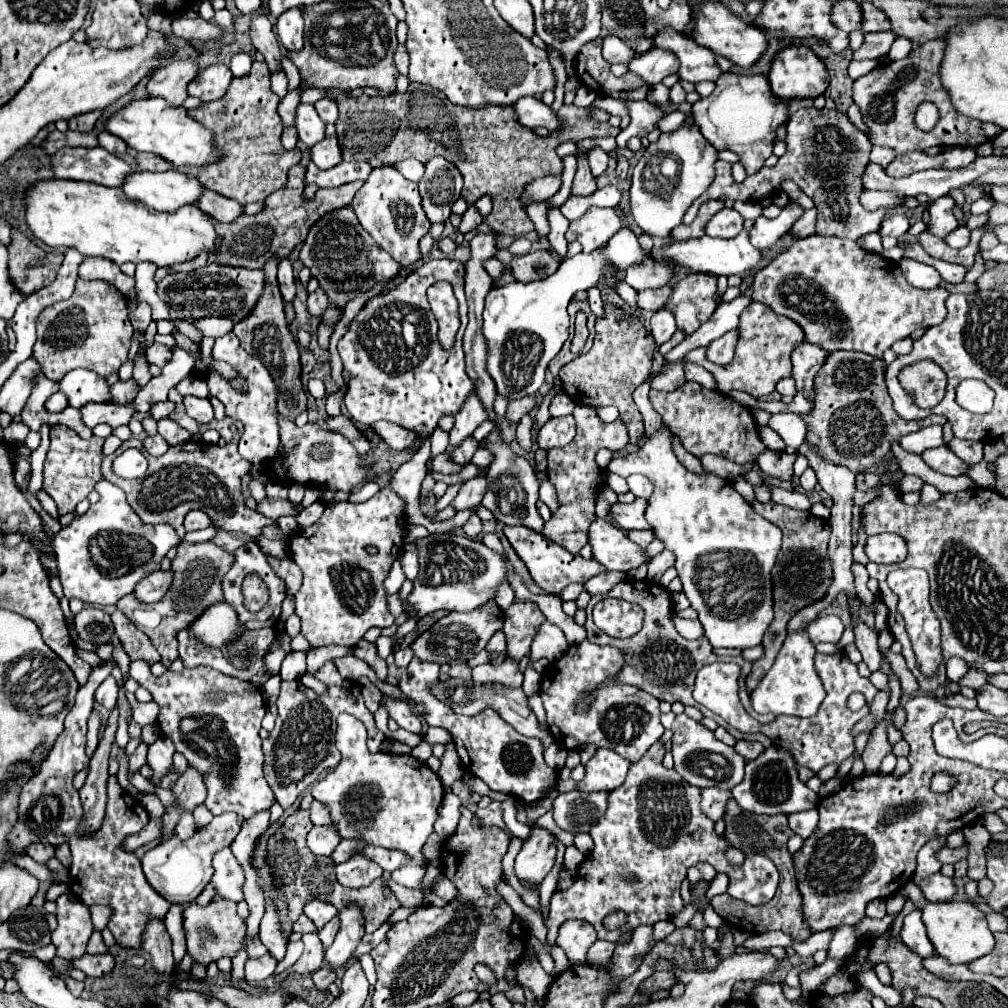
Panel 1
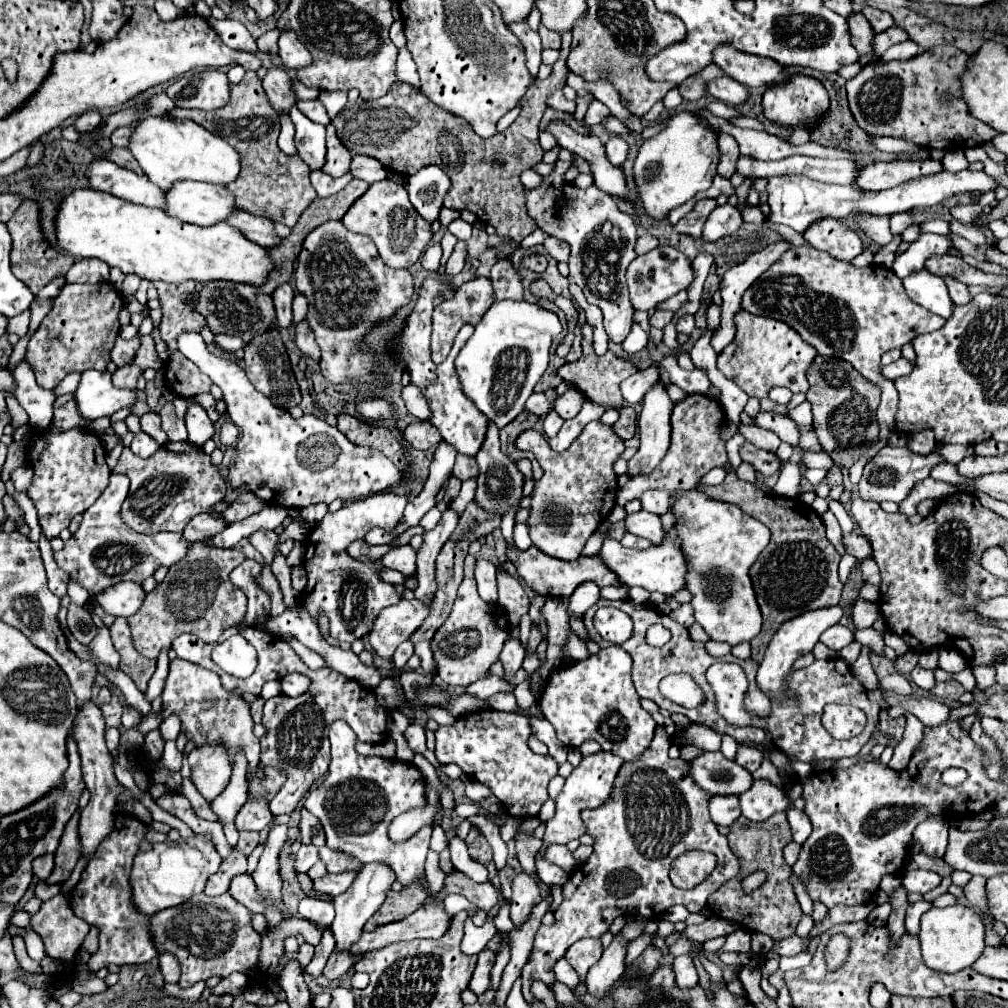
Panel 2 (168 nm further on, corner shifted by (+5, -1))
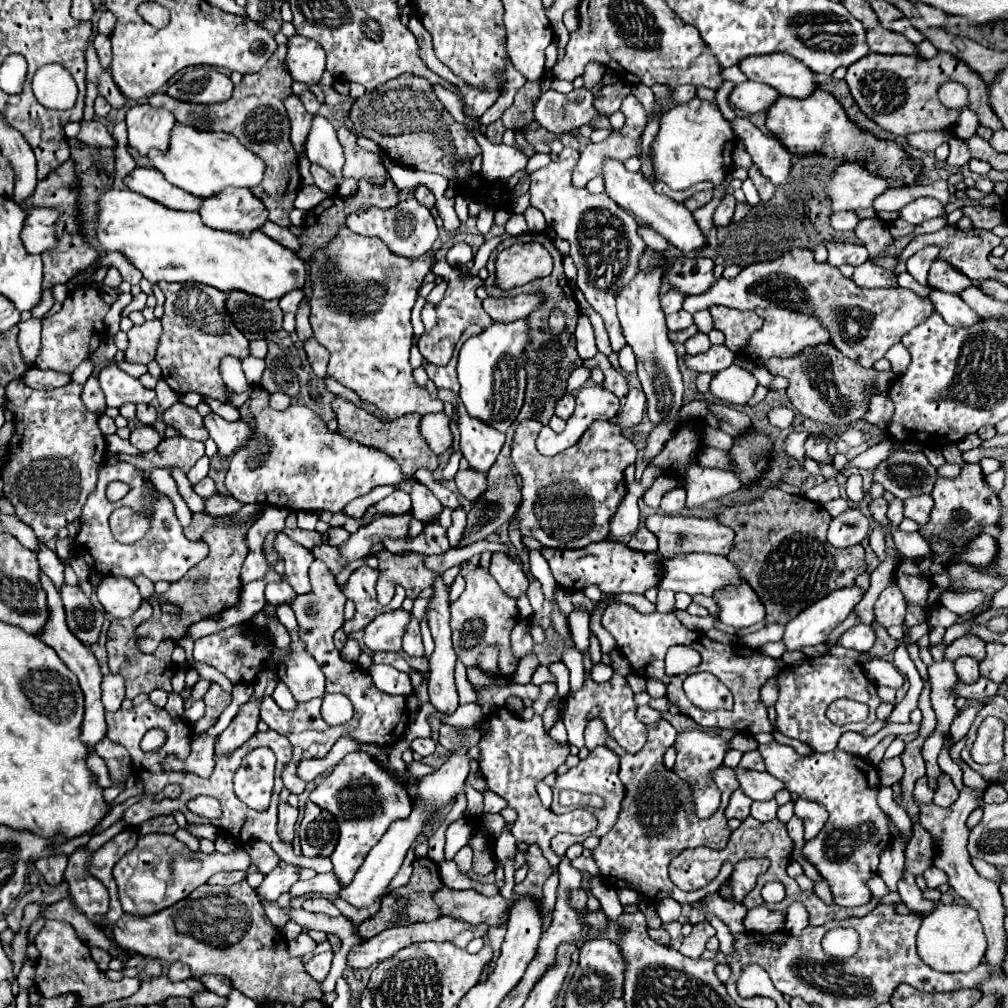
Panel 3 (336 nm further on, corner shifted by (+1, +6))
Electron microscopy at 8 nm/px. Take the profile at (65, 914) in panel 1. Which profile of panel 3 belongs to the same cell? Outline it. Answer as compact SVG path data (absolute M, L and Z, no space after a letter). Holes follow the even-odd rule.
M47 920L45 926L41 928L41 932L35 936L35 946L41 952L39 962L37 962L35 984L45 998L73 992L73 994L81 996L83 1006L97 1006L97 1004L105 1004L111 1000L127 998L139 990L141 982L137 978L121 978L119 982L107 980L105 974L101 974L101 970L93 962L93 958L89 954L89 946L77 936L75 928L67 922Z

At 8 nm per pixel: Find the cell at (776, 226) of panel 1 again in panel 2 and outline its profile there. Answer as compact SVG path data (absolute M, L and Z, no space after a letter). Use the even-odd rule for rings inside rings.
M939 171L935 175L925 175L921 179L913 179L907 181L899 187L887 189L887 191L879 191L879 193L865 193L859 191L855 185L845 187L845 185L831 185L831 183L821 183L821 181L813 181L809 177L769 177L767 179L767 193L769 193L769 219L773 223L783 223L793 227L797 233L805 233L807 227L811 227L811 223L817 223L819 219L843 219L847 215L857 215L857 213L871 213L871 215L893 215L893 213L901 213L901 211L911 211L911 209L919 209L919 207L931 207L937 205L939 201L953 197L957 193L971 193L971 191L993 191L999 183L993 181L985 171L957 171L957 173L949 173L949 171Z

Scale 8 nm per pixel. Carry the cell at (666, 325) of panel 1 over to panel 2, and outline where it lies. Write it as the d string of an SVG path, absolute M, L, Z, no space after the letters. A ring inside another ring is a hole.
M655 309L653 313L651 313L651 327L659 327L659 329L663 329L669 321L673 319L673 311L667 311L667 309Z

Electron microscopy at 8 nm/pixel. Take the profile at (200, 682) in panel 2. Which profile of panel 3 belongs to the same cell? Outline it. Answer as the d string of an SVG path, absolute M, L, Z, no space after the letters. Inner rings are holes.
M211 682L211 686L209 686L209 690L207 690L203 700L205 700L205 716L193 724L195 732L207 730L213 724L213 720L219 718L223 708L231 702L231 696L217 682Z

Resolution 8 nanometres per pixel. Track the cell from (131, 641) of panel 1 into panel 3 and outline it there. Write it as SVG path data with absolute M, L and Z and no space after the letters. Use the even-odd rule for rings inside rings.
M143 600L139 610L129 618L113 618L111 628L107 632L107 652L109 652L109 668L113 674L119 674L125 678L125 692L127 698L133 700L137 694L149 694L155 688L161 688L165 692L171 692L171 676L175 674L175 664L171 662L171 652L175 648L173 640L163 640L159 650L155 654L141 654L135 644L133 628L147 620L151 616L153 608L149 602Z

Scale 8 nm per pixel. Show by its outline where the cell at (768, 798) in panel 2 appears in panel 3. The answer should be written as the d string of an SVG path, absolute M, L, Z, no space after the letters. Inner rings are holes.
M765 800L765 802L753 802L751 806L751 816L757 818L759 822L767 822L773 820L777 816L777 800Z

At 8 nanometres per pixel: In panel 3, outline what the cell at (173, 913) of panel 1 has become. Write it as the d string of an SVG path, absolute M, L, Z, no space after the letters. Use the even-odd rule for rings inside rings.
M173 962L171 968L169 968L169 972L167 972L167 978L173 980L173 982L179 982L179 980L187 980L187 978L191 978L191 972L189 972L189 968L187 968L185 964Z

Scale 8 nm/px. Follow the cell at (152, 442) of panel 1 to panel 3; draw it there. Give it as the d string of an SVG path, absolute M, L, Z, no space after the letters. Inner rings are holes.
M139 426L139 428L135 428L135 430L131 432L131 438L129 438L129 442L131 442L137 450L141 450L141 452L153 450L155 446L159 446L161 440L163 440L161 434L159 434L155 428L151 428L151 426Z

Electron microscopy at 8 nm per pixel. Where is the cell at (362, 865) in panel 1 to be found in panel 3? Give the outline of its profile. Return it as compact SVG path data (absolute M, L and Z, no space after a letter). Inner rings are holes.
M335 872L327 874L317 874L311 880L299 880L291 888L291 896L301 896L301 894L323 894L323 896L335 896L341 890L341 882L337 880Z

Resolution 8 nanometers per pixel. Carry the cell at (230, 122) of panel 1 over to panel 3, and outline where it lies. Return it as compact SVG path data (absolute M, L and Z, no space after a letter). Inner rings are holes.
M281 44L275 54L269 58L269 62L257 72L257 74L247 74L243 76L241 84L235 86L233 96L227 102L221 104L211 104L211 106L199 106L199 104L185 104L167 94L153 94L147 100L155 107L165 106L173 108L171 112L175 114L178 122L191 124L201 130L213 130L213 132L229 132L239 138L239 142L257 154L267 166L265 174L259 186L251 188L253 196L257 196L263 204L267 204L269 220L281 226L289 226L289 214L293 210L293 202L297 198L297 190L301 188L301 174L297 166L297 154L295 148L289 140L289 118L283 106L285 96L291 94L291 76L283 70L283 60L285 60L285 46Z

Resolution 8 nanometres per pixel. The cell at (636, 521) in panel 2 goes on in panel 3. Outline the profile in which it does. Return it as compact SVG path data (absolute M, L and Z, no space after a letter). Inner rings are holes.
M651 514L645 520L645 526L661 540L659 550L665 556L673 556L673 552L709 552L727 556L733 548L733 530L715 522L715 520L699 520L693 516L669 516L669 514Z

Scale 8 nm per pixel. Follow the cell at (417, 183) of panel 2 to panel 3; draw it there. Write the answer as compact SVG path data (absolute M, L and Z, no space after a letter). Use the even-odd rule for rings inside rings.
M423 184L415 188L413 196L415 196L423 206L427 206L427 208L433 208L433 206L435 206L435 196L433 196L433 192L431 192L427 186L423 186Z

